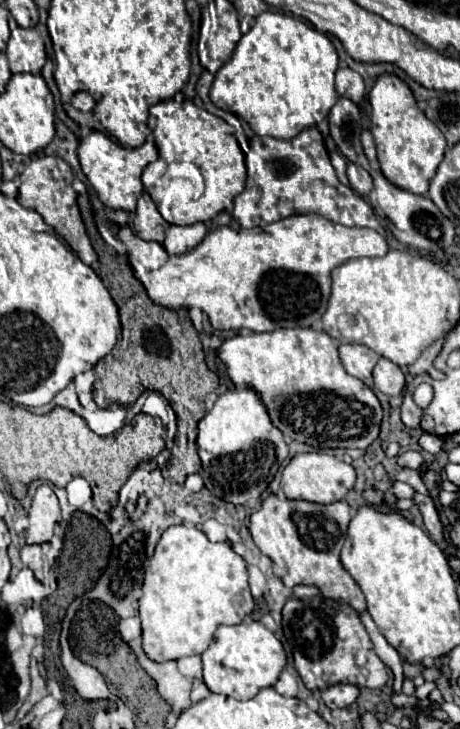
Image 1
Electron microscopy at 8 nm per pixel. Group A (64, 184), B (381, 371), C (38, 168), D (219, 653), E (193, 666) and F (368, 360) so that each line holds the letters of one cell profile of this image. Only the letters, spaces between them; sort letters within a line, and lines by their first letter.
A C
B
D
E
F

